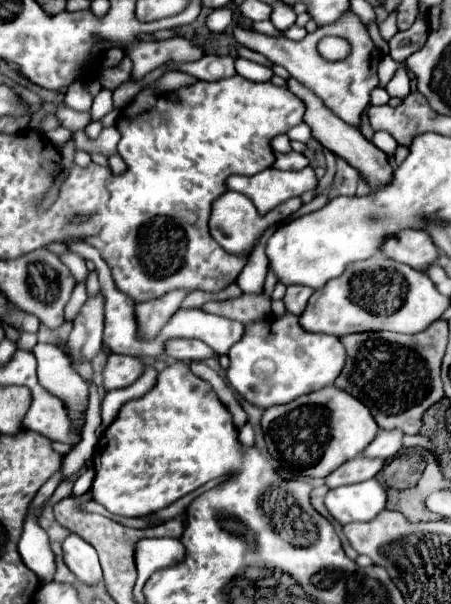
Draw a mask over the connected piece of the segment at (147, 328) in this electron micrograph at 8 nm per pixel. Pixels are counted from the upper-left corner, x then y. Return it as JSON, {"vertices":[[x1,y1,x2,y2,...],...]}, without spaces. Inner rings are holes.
{"vertices":[[174,290,160,298,136,304,136,322,138,326,142,326,142,334,146,334,146,338,150,338,150,334,158,334,158,330,166,325,170,314,174,314,174,310,180,308,186,296,188,296,186,290]]}

